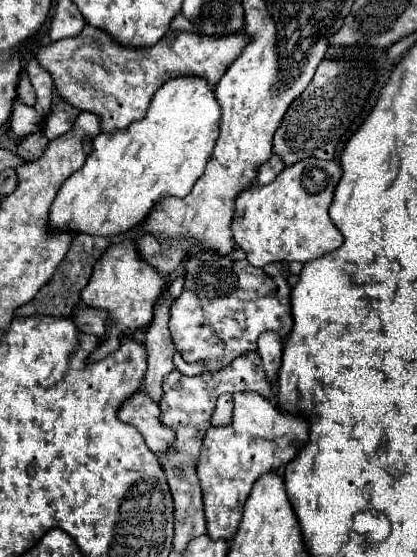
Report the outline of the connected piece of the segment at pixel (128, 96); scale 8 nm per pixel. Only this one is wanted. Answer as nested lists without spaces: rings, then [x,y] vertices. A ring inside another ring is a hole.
[[[86,25],[78,37],[60,39],[52,45],[40,47],[36,59],[52,75],[62,99],[80,111],[96,113],[102,131],[114,131],[126,129],[130,123],[144,119],[152,95],[172,77],[202,77],[214,89],[224,71],[242,53],[246,41],[248,35],[244,31],[222,37],[170,31],[152,47],[124,47],[106,31]],[[138,55],[144,61],[142,69],[134,63]]]

